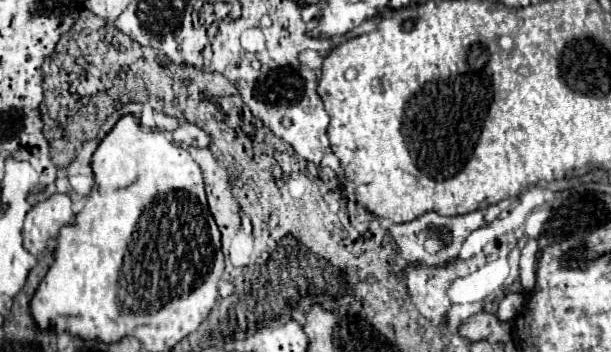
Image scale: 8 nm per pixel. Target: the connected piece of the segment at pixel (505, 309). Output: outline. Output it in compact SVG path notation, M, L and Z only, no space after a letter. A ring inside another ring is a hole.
M510 292L506 294L506 298L500 302L500 310L498 310L498 318L502 320L512 320L520 310L522 310L522 294L516 294L516 292Z

